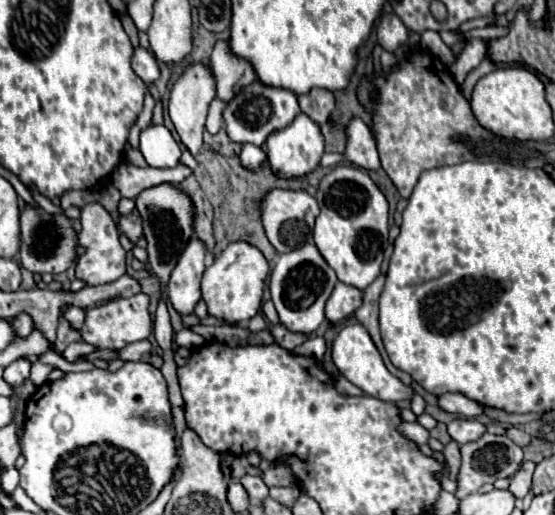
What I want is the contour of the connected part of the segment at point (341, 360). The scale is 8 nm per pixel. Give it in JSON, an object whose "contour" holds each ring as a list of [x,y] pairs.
{"contour":[[[346,324],[340,330],[340,334],[332,344],[332,360],[342,376],[346,376],[352,384],[356,384],[364,394],[372,398],[378,398],[384,402],[400,402],[400,400],[414,398],[414,388],[404,384],[394,374],[390,374],[390,370],[384,366],[378,348],[374,346],[372,338],[368,336],[368,330],[362,324]]]}

